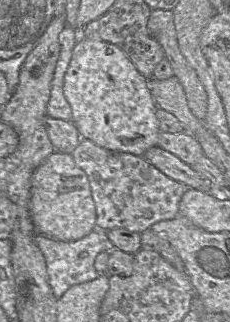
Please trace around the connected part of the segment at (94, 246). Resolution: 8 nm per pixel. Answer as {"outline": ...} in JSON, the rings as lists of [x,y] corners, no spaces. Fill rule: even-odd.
{"outline":[[[95,228],[86,237],[73,242],[52,240],[42,234],[37,234],[34,241],[44,256],[49,285],[56,299],[62,297],[73,285],[92,281],[99,277],[100,274],[94,268],[97,255],[116,249],[108,239],[107,232],[99,228]]]}

